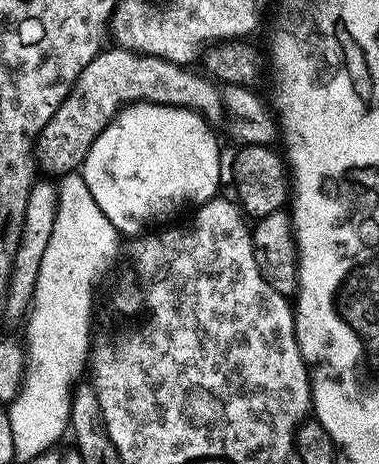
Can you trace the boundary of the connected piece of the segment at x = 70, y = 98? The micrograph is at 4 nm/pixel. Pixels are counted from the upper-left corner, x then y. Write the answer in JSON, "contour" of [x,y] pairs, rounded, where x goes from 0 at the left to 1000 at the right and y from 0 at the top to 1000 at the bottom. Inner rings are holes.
{"contour":[[[311,97],[298,106],[264,110],[224,149],[214,149],[214,166],[203,166],[172,218],[161,218],[140,252],[129,252],[129,269],[108,278],[92,302],[92,347],[106,371],[145,377],[135,381],[206,371],[266,278],[277,278],[298,250],[340,222],[433,222],[522,239],[549,261],[591,254],[588,198],[565,168],[522,151],[504,153],[515,149],[480,136],[364,119],[359,110],[335,110]]]}

